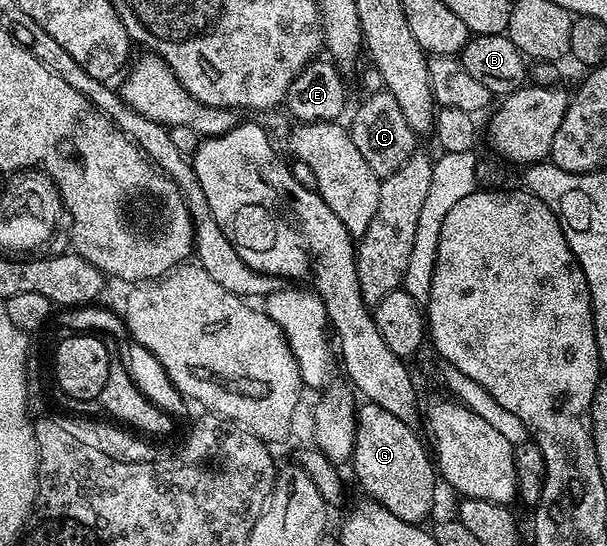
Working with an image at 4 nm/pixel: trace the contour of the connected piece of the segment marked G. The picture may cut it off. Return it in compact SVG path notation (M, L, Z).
M360 402L355 412L355 448L349 467L355 470L355 479L370 502L380 503L401 521L419 525L435 503L437 467L424 440L422 443L415 436L415 429L401 417L381 409L381 405Z

